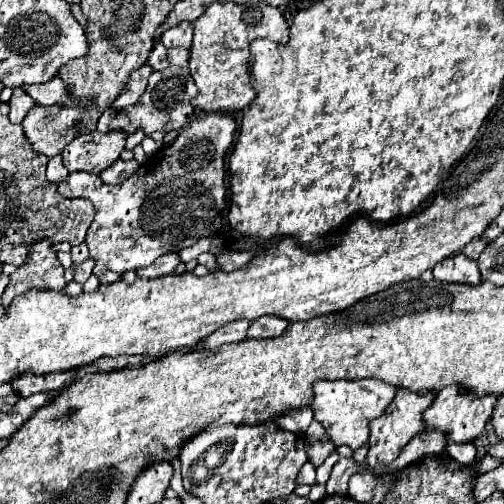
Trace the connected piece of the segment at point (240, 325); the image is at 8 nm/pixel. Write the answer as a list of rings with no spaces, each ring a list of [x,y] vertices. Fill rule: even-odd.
[[[239,320],[235,324],[227,324],[223,326],[221,330],[215,330],[205,342],[203,342],[203,348],[217,348],[221,344],[229,344],[229,342],[241,342],[243,340],[243,334],[247,332],[247,322],[245,320]]]

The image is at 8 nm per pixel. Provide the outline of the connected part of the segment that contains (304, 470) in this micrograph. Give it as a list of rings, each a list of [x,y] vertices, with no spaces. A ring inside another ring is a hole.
[[[310,462],[303,465],[297,476],[297,485],[314,485],[315,484],[315,466]]]

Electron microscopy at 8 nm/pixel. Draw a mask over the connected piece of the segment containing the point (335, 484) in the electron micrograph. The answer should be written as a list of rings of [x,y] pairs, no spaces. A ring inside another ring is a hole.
[[[339,458],[339,462],[335,464],[329,480],[327,480],[327,496],[333,496],[333,494],[347,494],[347,484],[349,484],[349,478],[357,472],[365,472],[367,470],[367,464],[361,462],[357,464],[353,458]]]

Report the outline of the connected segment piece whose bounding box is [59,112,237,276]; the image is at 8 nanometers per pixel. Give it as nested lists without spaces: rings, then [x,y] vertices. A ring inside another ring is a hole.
[[[211,112],[205,114],[187,128],[181,130],[179,138],[171,144],[161,148],[147,164],[143,164],[131,178],[123,184],[107,186],[99,180],[97,174],[91,172],[71,172],[65,182],[59,184],[59,194],[65,198],[87,198],[95,206],[95,220],[87,230],[87,246],[89,256],[97,262],[95,276],[105,274],[107,270],[113,272],[127,272],[133,268],[151,266],[159,256],[169,252],[179,252],[187,246],[193,246],[199,238],[213,236],[219,232],[227,208],[227,184],[225,184],[225,156],[233,146],[233,136],[237,130],[237,122],[229,112]]]

